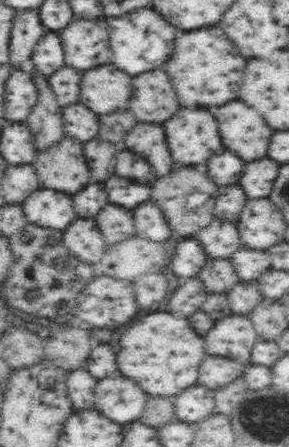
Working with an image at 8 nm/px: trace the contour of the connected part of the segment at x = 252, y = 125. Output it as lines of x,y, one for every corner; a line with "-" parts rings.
231,101
221,107
211,107
209,111
215,115
223,145
229,151
235,151
245,161
267,155
273,129
265,125
255,109
247,107
243,101

